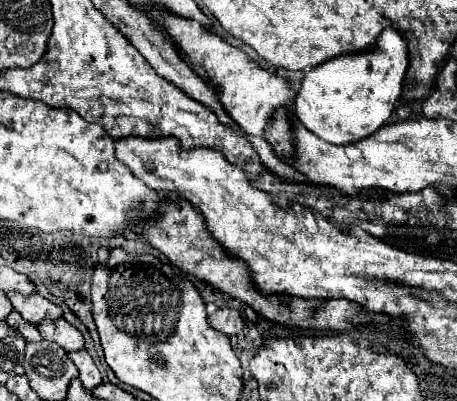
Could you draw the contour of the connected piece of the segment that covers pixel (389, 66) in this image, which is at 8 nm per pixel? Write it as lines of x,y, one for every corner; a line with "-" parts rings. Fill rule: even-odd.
388,26
376,40
376,46
362,52
334,56
332,60
310,68
300,84
294,112
300,122
318,138
330,144
354,144
368,138
394,112
404,92
404,74
408,70
408,40

